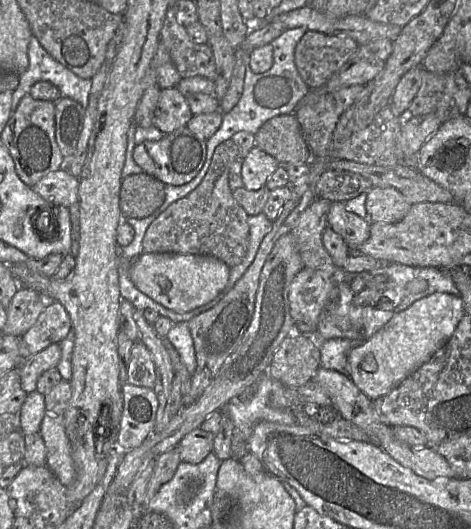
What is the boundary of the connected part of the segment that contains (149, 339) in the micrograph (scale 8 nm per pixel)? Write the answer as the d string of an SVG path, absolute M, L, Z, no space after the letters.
M136 309L134 320L139 330L139 338L149 349L155 364L156 380L153 390L157 396L159 407L153 433L160 432L171 420L170 391L175 375L174 368L164 340L157 335L153 325L145 320L142 310Z

